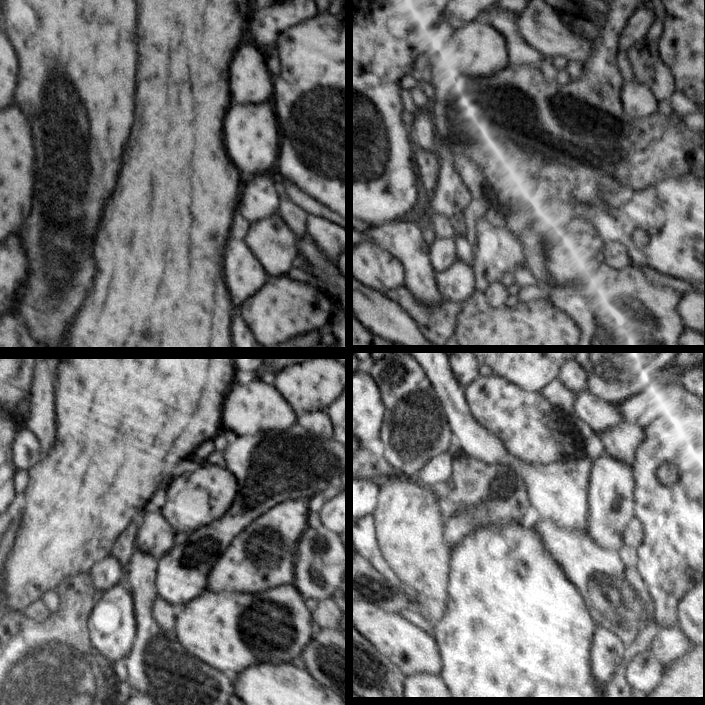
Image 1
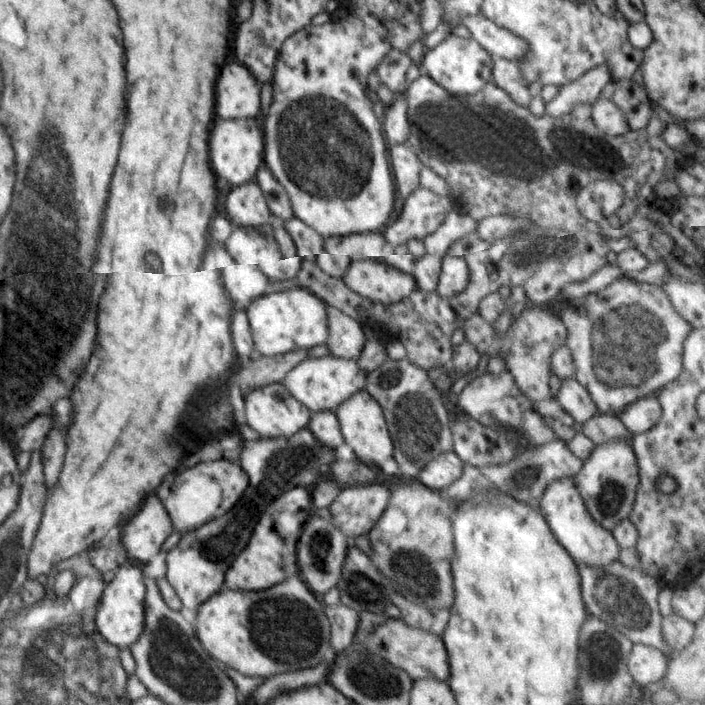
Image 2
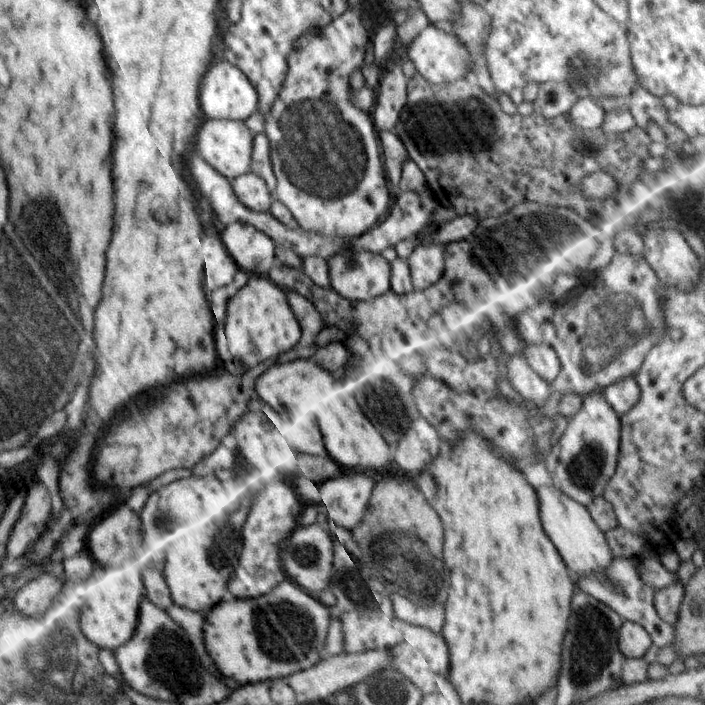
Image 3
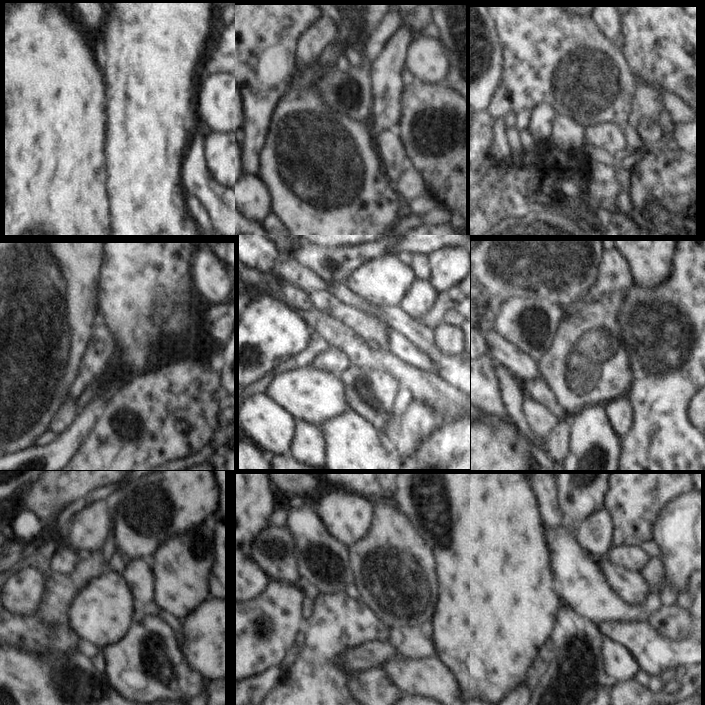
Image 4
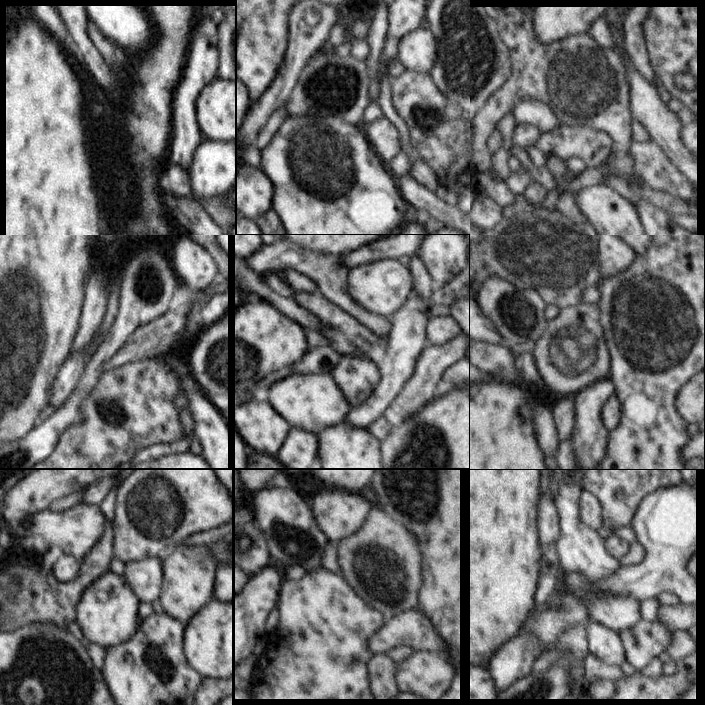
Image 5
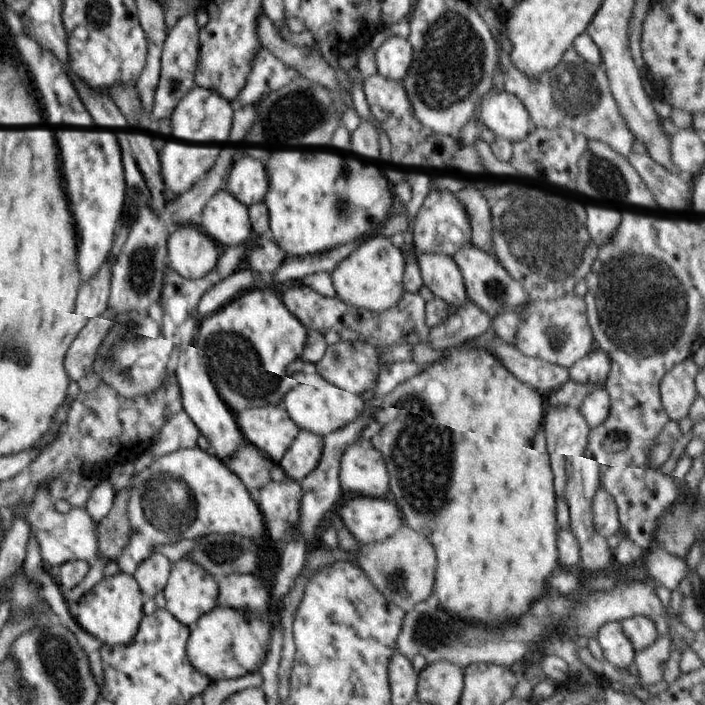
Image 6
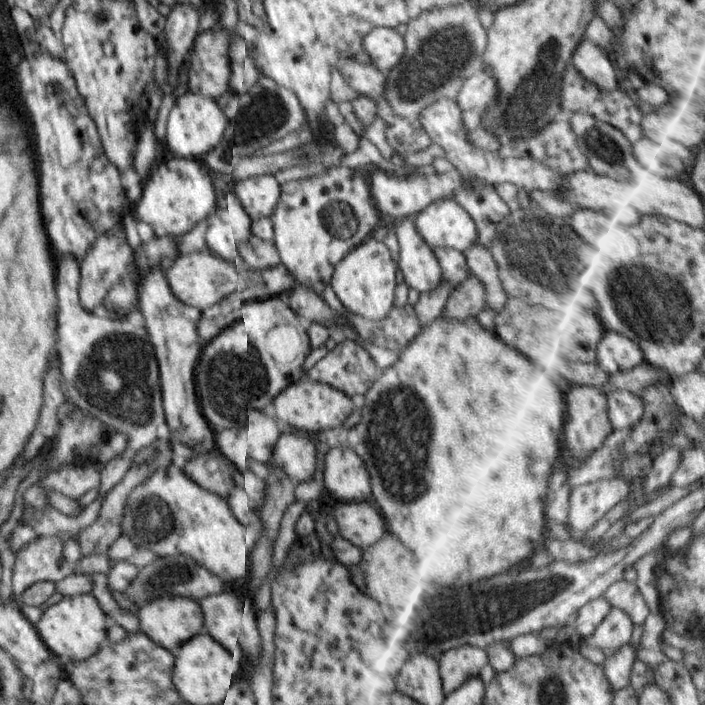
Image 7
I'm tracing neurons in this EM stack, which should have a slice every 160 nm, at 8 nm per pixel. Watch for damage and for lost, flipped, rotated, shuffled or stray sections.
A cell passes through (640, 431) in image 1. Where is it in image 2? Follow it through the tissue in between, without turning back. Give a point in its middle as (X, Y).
(603, 430)

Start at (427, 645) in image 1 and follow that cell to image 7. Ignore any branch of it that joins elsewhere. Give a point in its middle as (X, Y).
(421, 677)

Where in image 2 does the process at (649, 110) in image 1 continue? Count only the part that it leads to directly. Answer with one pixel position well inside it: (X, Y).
(609, 120)

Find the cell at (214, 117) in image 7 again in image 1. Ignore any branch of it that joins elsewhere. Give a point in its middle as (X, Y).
(251, 81)

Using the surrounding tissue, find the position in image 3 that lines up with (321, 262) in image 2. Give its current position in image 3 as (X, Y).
(301, 255)

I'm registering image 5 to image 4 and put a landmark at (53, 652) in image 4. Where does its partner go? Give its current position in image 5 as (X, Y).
(60, 651)

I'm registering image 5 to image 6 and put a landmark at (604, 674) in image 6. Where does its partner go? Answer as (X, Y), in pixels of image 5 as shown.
(585, 669)

